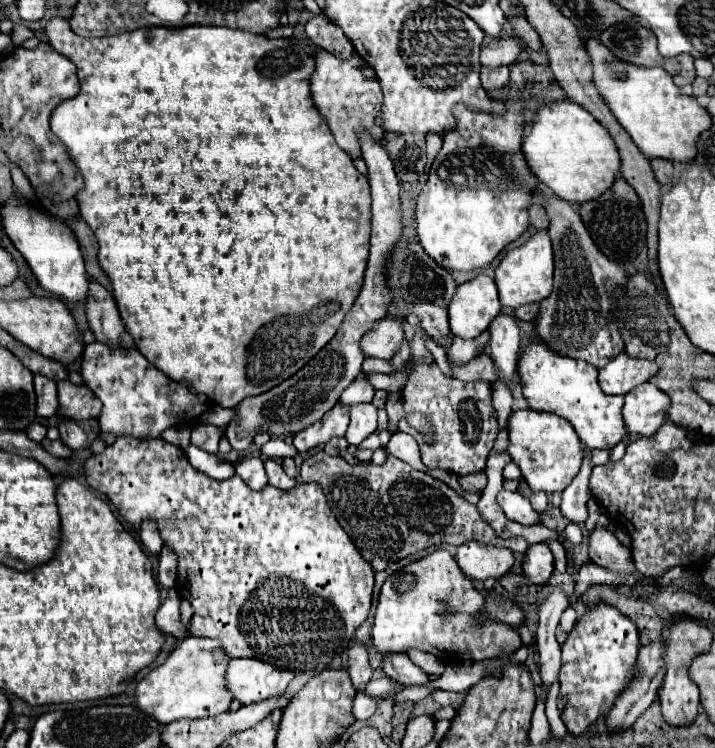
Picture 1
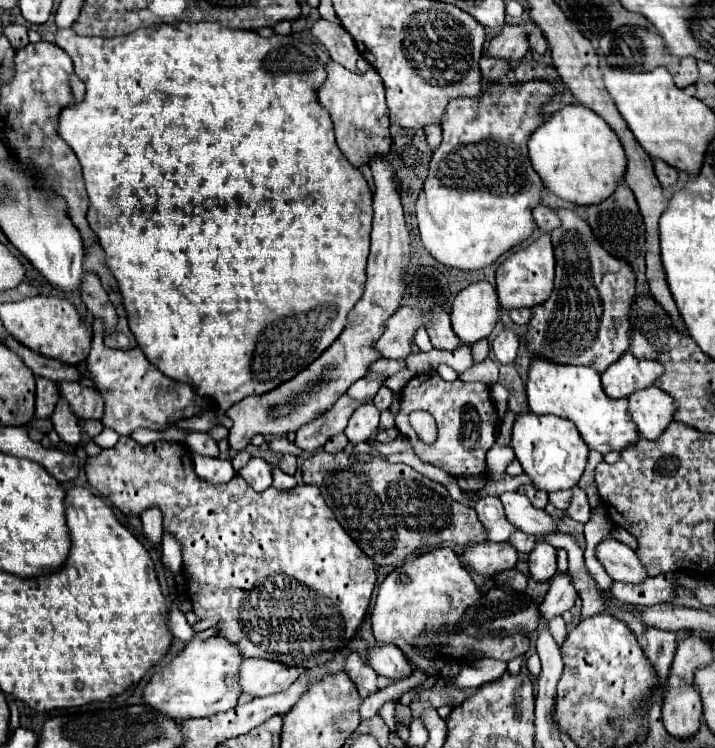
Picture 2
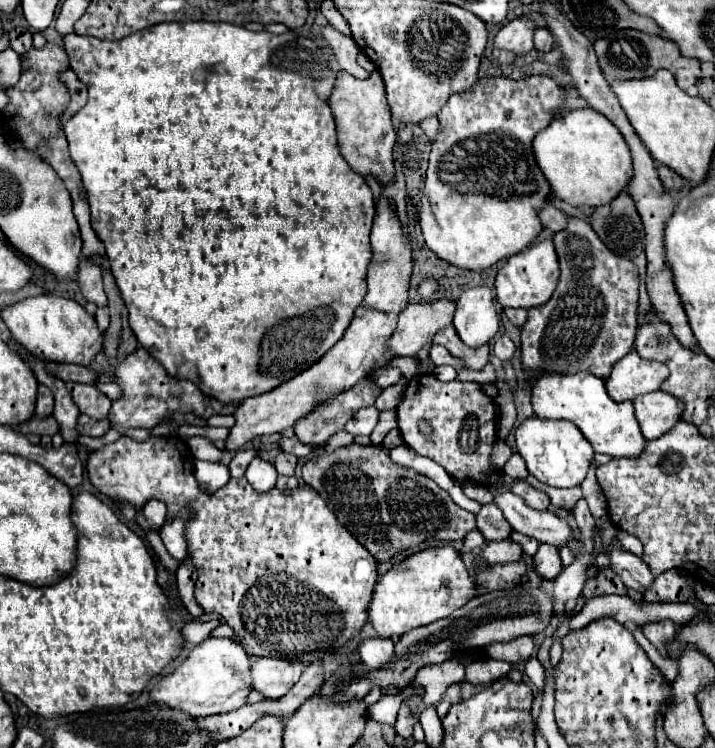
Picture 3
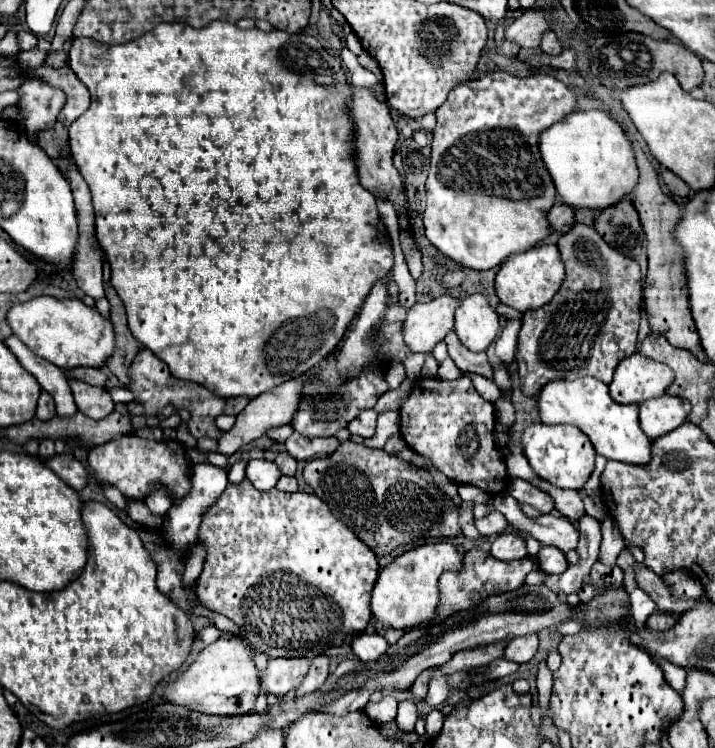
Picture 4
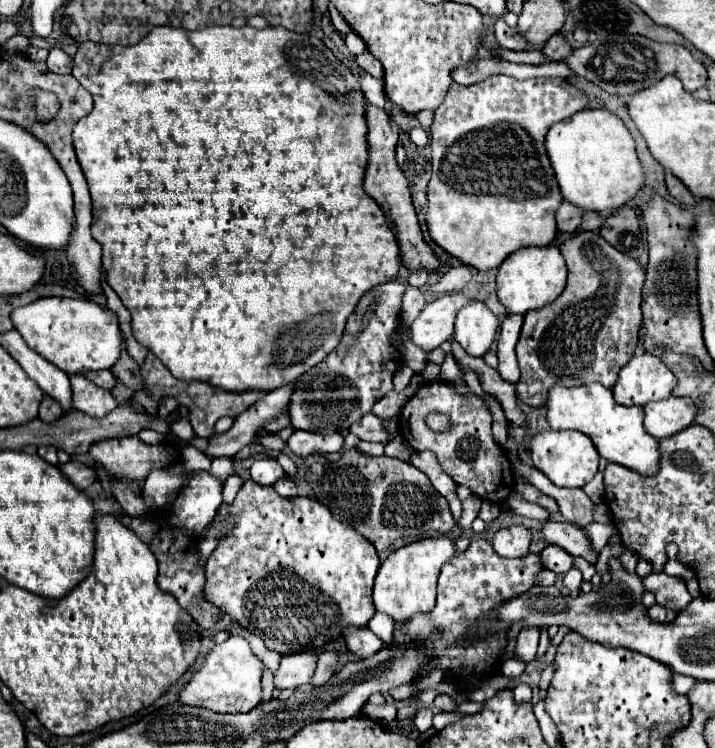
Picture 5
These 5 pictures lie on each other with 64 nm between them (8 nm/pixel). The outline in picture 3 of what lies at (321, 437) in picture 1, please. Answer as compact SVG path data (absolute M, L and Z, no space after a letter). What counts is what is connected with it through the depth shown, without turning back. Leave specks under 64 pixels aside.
M364 378L354 388L338 394L334 402L318 406L310 416L296 422L294 432L302 444L322 446L330 436L344 430L346 422L360 410L362 406L372 406L382 390L368 384Z

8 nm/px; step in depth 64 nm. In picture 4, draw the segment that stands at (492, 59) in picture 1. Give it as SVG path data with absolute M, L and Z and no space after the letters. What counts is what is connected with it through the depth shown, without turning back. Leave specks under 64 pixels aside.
M526 10L520 18L516 18L510 26L504 28L504 40L518 44L524 50L534 50L540 44L540 34L550 30L550 20L544 14Z

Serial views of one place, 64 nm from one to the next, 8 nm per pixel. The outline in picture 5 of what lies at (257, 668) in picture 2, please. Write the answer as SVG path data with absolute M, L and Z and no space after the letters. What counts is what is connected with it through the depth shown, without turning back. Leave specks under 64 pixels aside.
M308 652L282 656L278 670L274 672L274 688L278 690L294 690L298 686L304 686L310 682L310 676L314 674L316 656Z

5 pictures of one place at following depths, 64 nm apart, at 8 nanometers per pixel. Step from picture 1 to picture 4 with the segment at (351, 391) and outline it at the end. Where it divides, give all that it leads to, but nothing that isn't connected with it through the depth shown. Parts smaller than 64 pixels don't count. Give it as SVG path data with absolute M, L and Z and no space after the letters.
M390 362L390 364L388 364L388 370L386 370L386 374L384 374L384 378L386 378L386 382L388 382L390 388L398 388L400 382L406 378L404 366L402 366L400 362Z

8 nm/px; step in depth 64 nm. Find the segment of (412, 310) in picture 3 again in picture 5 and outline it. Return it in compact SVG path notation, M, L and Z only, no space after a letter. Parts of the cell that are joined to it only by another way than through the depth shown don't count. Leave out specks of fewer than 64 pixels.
M444 294L438 300L428 302L418 318L410 324L410 340L424 352L432 352L442 342L452 338L454 318L468 302L470 298L462 294Z

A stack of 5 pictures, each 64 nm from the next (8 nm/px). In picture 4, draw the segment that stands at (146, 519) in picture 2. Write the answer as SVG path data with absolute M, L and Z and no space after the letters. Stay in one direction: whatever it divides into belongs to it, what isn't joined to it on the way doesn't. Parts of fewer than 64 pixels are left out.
M160 490L160 494L156 492L152 492L152 494L148 494L148 498L144 498L146 500L146 506L150 508L150 512L154 514L154 516L166 516L166 512L170 510L170 506L172 506L172 502L170 502L170 498Z

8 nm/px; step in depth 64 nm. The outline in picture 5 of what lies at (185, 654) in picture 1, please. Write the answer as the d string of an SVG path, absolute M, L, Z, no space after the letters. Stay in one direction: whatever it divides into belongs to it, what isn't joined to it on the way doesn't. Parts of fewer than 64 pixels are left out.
M230 636L208 652L204 664L192 672L192 678L178 690L178 702L206 708L212 712L250 712L260 704L262 662L252 654L248 642L240 636Z

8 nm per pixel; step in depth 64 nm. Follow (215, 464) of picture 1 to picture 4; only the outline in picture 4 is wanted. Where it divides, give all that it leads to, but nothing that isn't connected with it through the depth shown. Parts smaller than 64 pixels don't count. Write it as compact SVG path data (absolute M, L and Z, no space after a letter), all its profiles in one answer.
M194 464L192 466L192 492L186 496L186 500L182 500L178 506L172 506L168 510L168 518L164 520L164 526L162 526L164 538L170 544L170 548L188 550L196 544L196 530L198 530L202 514L206 508L210 508L210 504L214 504L214 500L218 500L226 484L228 484L228 472L224 468L218 468L214 464Z

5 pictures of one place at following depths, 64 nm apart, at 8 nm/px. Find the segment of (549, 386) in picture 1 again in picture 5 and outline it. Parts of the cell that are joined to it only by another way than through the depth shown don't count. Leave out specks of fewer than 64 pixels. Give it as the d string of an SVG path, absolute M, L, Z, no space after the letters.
M602 384L586 386L554 386L546 398L546 420L554 430L578 430L594 442L598 454L608 462L622 464L640 474L652 476L658 470L658 440L646 434L642 426L642 406L620 406L612 398L612 390Z

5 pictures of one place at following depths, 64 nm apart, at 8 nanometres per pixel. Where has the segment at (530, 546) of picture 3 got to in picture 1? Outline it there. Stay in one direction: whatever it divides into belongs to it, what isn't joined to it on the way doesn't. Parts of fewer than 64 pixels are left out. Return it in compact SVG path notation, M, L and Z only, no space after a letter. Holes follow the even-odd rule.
M316 452L304 460L300 478L302 482L320 484L332 512L336 514L336 520L374 570L386 570L390 564L418 552L428 552L444 544L460 546L468 540L509 548L514 552L524 552L528 548L523 538L498 538L492 526L482 520L478 508L464 496L430 474L412 470L406 462L392 454L386 454L384 464L368 466L366 472L360 474L360 464L352 466L344 458ZM408 486L414 486L414 496L410 500L402 496ZM416 494L422 494L426 502L420 504L420 496Z

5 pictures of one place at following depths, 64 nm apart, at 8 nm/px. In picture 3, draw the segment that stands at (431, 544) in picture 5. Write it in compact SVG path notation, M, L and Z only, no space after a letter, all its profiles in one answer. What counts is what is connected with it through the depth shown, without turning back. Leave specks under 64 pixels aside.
M452 546L428 548L392 566L378 580L368 614L380 638L404 636L414 628L428 626L436 620L450 616L464 604L468 604L474 596L476 596L476 586L460 554Z

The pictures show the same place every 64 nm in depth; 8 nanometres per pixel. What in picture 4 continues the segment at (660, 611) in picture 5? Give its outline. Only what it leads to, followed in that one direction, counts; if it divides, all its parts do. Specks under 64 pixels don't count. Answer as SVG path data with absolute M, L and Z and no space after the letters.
M654 610L646 620L646 628L654 632L666 632L674 624L676 624L676 616L672 616L670 612L658 612L658 610Z

